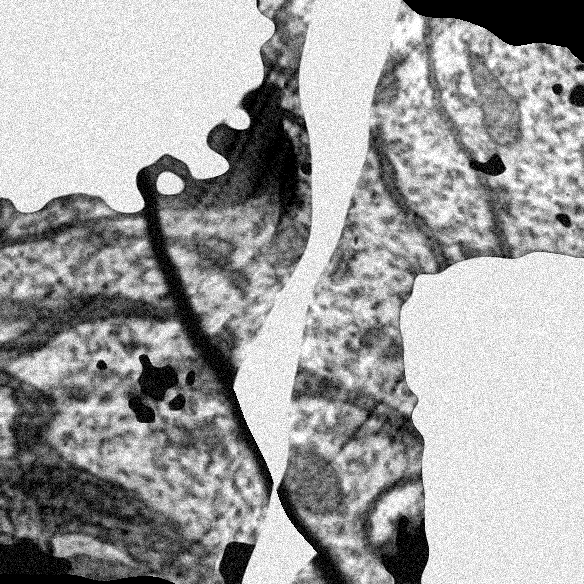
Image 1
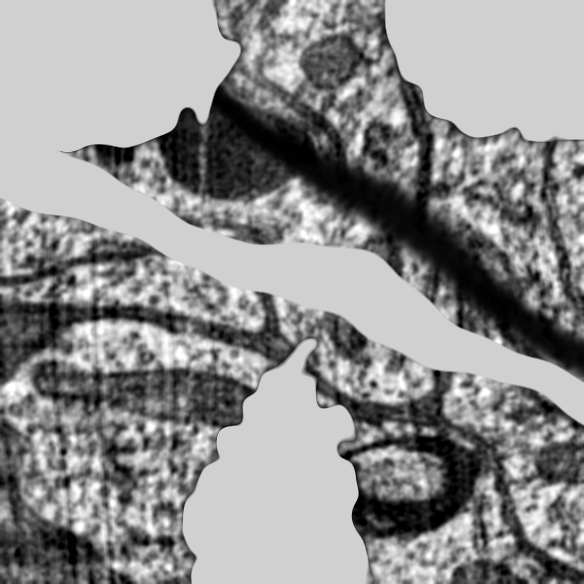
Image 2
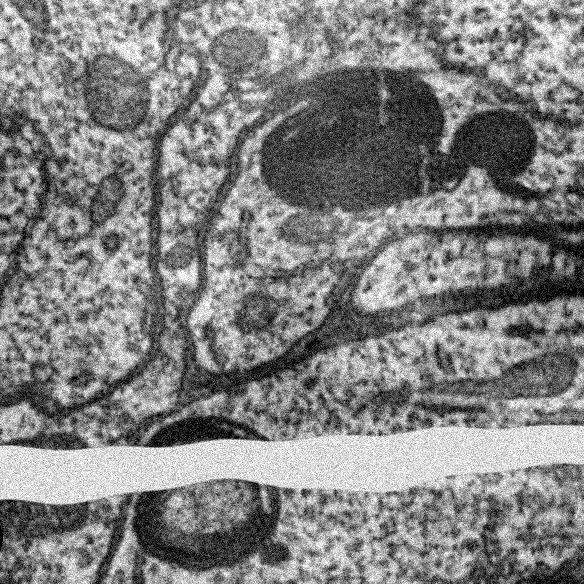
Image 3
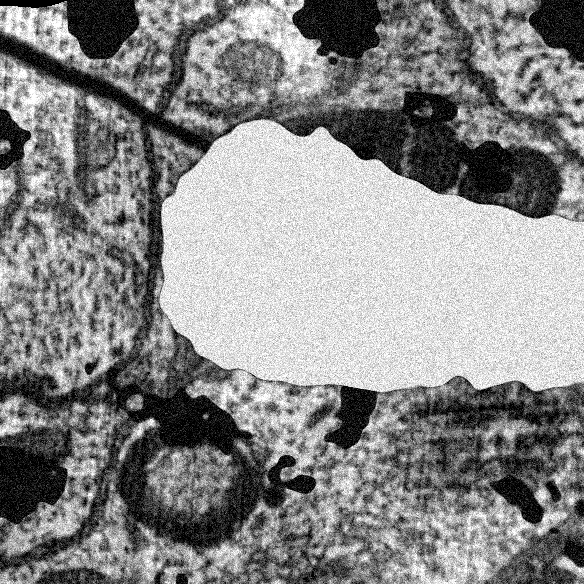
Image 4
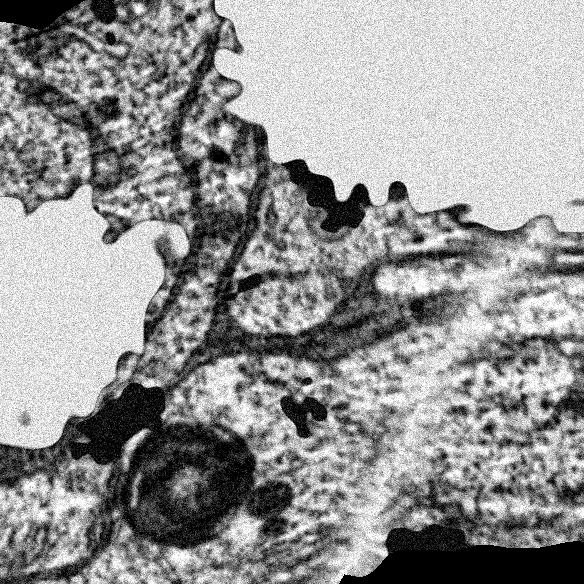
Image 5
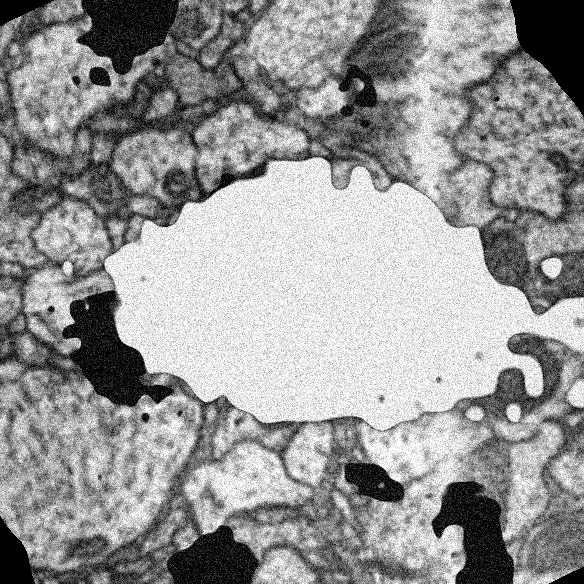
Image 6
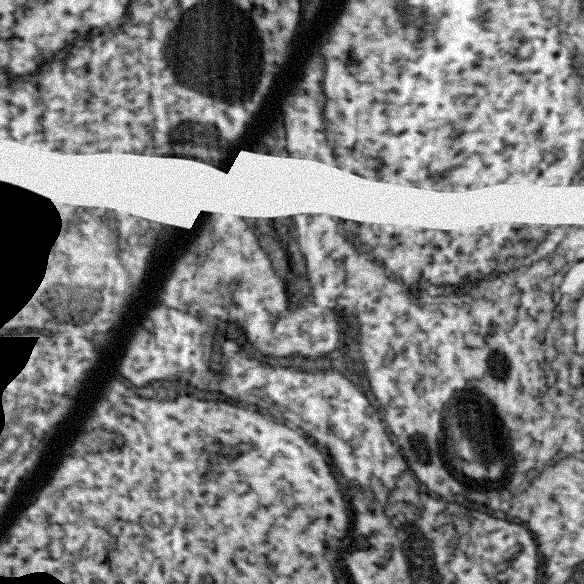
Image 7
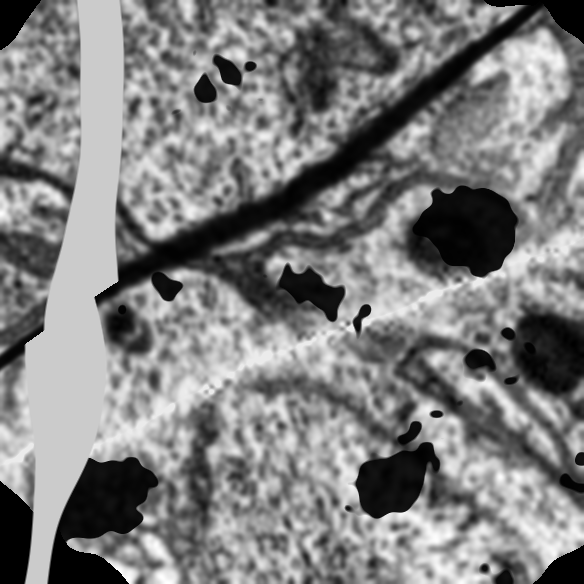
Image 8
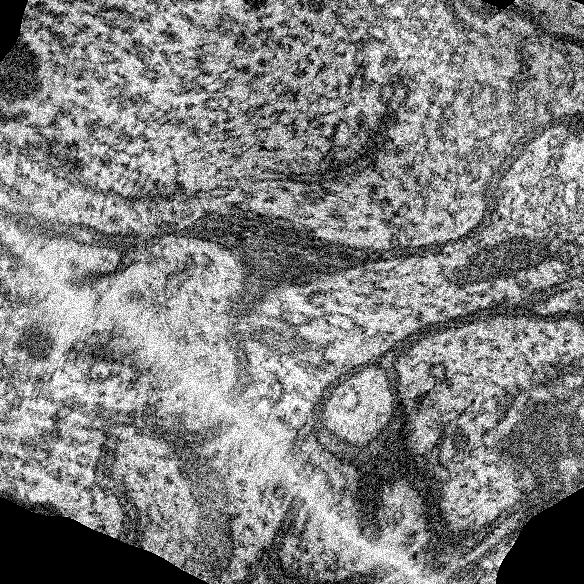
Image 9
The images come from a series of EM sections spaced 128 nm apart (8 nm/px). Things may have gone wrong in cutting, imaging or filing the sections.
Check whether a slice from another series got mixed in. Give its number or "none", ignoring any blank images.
6

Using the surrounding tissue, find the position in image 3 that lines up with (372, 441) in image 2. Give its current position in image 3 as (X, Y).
(233, 419)

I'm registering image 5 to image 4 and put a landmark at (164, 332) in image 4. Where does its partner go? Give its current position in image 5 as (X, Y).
(177, 320)

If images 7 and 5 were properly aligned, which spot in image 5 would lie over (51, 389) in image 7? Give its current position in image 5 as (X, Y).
(162, 22)

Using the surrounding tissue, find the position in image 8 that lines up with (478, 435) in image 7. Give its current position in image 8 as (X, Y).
(130, 340)

